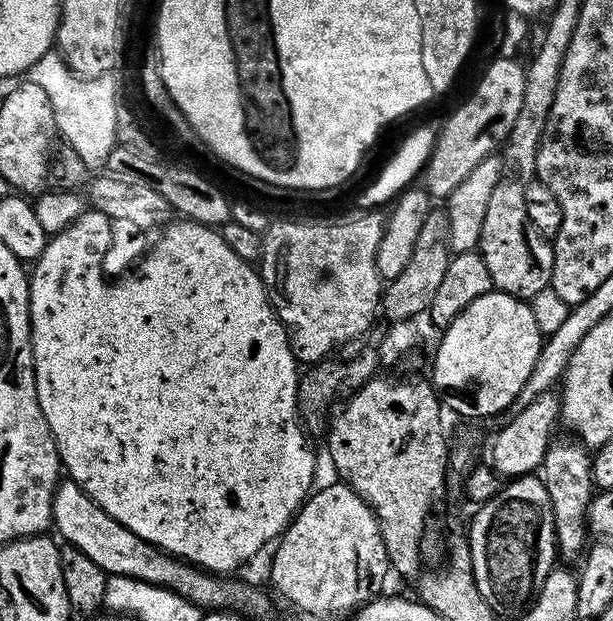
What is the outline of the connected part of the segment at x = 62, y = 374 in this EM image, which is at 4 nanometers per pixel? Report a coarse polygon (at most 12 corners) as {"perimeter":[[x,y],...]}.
{"perimeter":[[179,218],[29,272],[70,480],[209,572],[313,488],[262,276]]}

